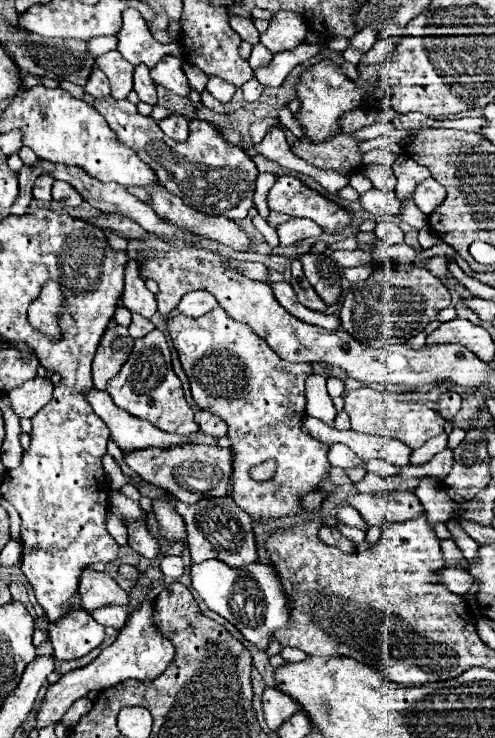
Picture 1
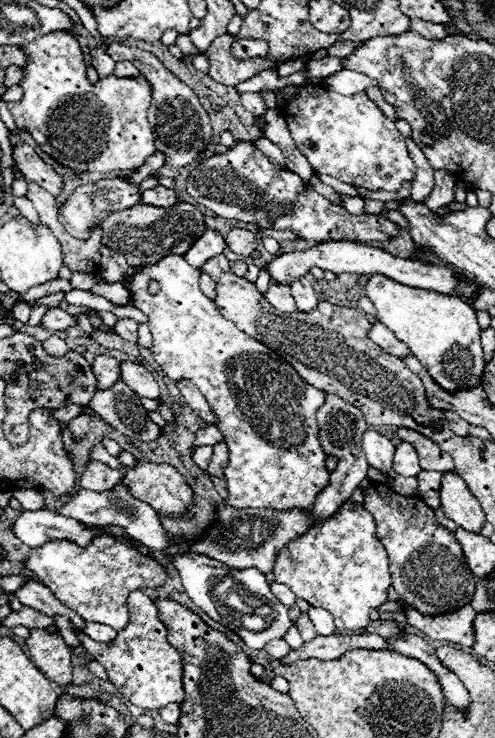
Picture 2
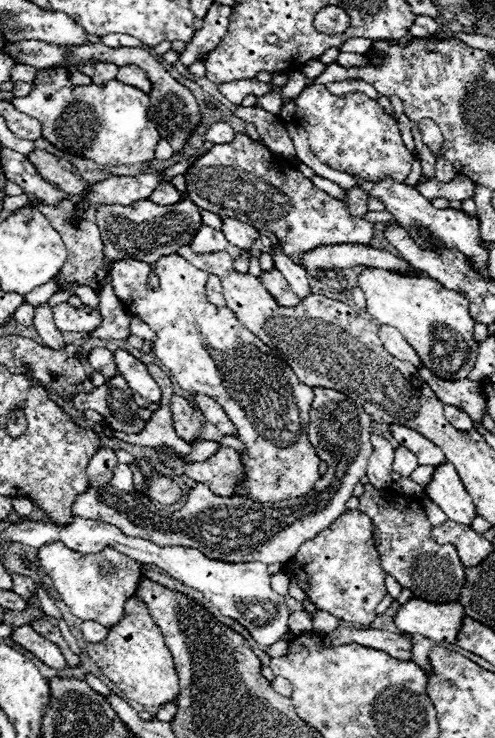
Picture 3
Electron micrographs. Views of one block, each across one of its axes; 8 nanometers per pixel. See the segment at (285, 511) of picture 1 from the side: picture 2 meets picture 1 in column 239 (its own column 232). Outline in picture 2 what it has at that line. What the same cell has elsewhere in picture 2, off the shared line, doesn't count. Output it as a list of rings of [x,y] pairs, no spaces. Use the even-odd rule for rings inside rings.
[[[170,254],[154,266],[146,266],[136,272],[126,284],[130,298],[138,310],[148,316],[154,344],[150,348],[156,364],[172,380],[190,380],[210,402],[214,414],[218,416],[218,430],[230,450],[230,460],[226,468],[228,498],[226,502],[234,508],[310,508],[314,504],[320,488],[328,484],[330,472],[324,466],[326,454],[320,448],[316,410],[324,404],[326,392],[306,384],[296,370],[290,368],[274,350],[266,348],[258,340],[244,334],[236,324],[226,320],[216,304],[206,298],[200,290],[200,270],[192,268],[184,256]],[[156,278],[160,282],[160,292],[150,294],[146,290],[148,280]]]

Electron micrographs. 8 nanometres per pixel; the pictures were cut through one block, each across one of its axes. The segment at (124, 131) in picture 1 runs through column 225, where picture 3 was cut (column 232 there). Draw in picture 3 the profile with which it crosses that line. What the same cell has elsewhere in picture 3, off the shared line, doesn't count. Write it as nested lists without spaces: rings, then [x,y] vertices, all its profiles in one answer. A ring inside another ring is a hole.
[[[236,132],[232,142],[214,144],[206,154],[202,154],[192,168],[188,168],[186,186],[188,198],[198,208],[220,214],[222,218],[240,218],[258,232],[276,234],[288,256],[306,254],[320,246],[368,244],[372,238],[370,222],[354,218],[340,200],[318,190],[308,178],[290,166],[290,162],[280,162],[264,144],[252,140],[248,134]]]

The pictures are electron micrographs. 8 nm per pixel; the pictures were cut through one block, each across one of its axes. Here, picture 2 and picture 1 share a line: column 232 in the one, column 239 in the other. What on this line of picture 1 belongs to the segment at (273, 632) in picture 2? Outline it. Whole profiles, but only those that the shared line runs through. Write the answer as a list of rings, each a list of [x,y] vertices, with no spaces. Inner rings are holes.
[[[204,560],[190,564],[192,588],[202,596],[204,604],[234,624],[242,636],[254,644],[258,650],[266,650],[276,630],[288,628],[292,618],[292,608],[288,604],[286,592],[280,584],[276,570],[268,564],[248,564],[242,568],[232,568],[222,560]]]

